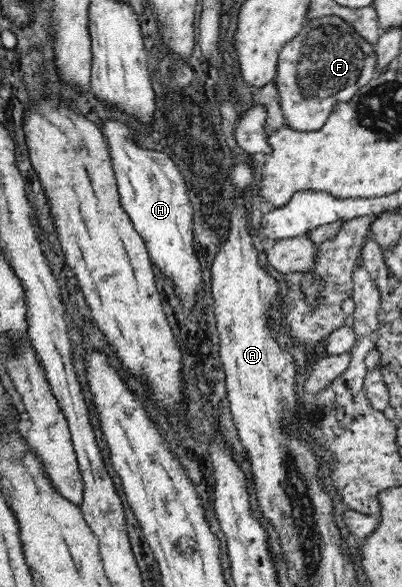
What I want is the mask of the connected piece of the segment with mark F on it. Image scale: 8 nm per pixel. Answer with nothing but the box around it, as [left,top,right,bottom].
[274,16,375,131]

